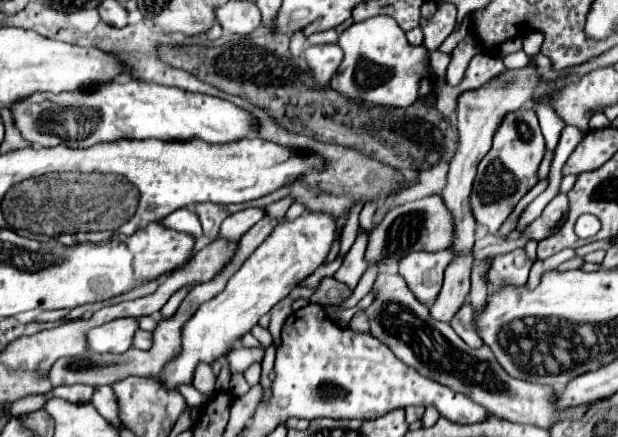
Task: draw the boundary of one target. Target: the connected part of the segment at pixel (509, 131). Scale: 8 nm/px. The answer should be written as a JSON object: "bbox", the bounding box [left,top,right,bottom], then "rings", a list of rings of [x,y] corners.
{"bbox":[471,109,545,233],"rings":[[[519,109],[509,113],[493,137],[491,151],[481,159],[471,193],[471,207],[477,223],[489,227],[489,233],[497,233],[501,223],[511,215],[519,199],[535,187],[539,181],[537,169],[545,153],[545,139],[539,129],[535,111]]]}

